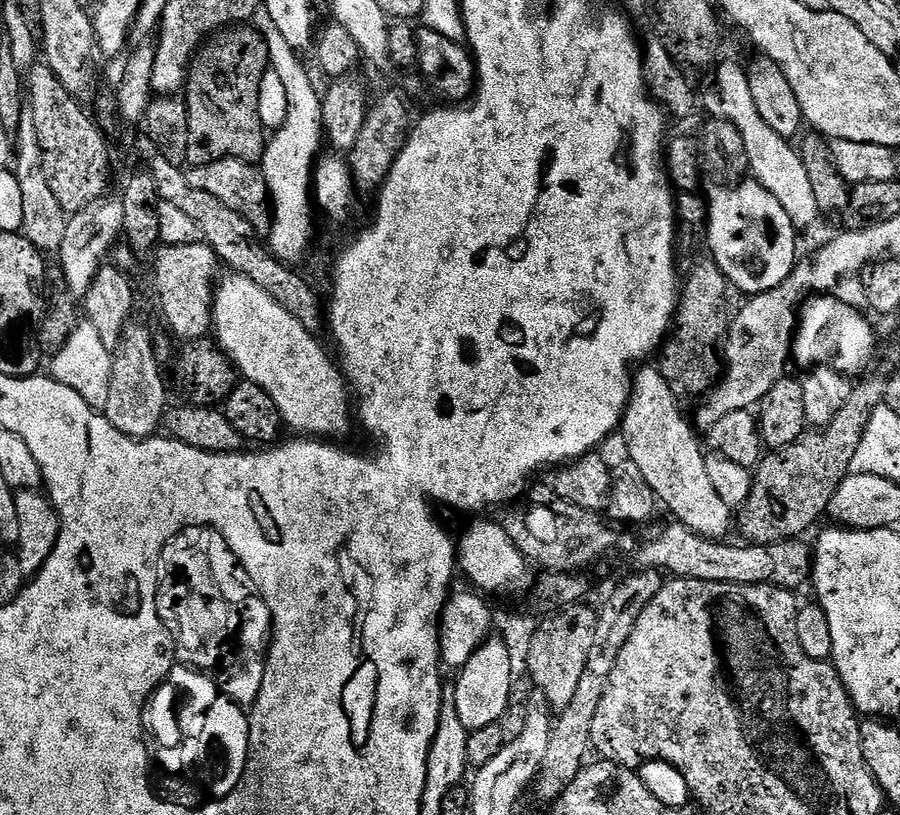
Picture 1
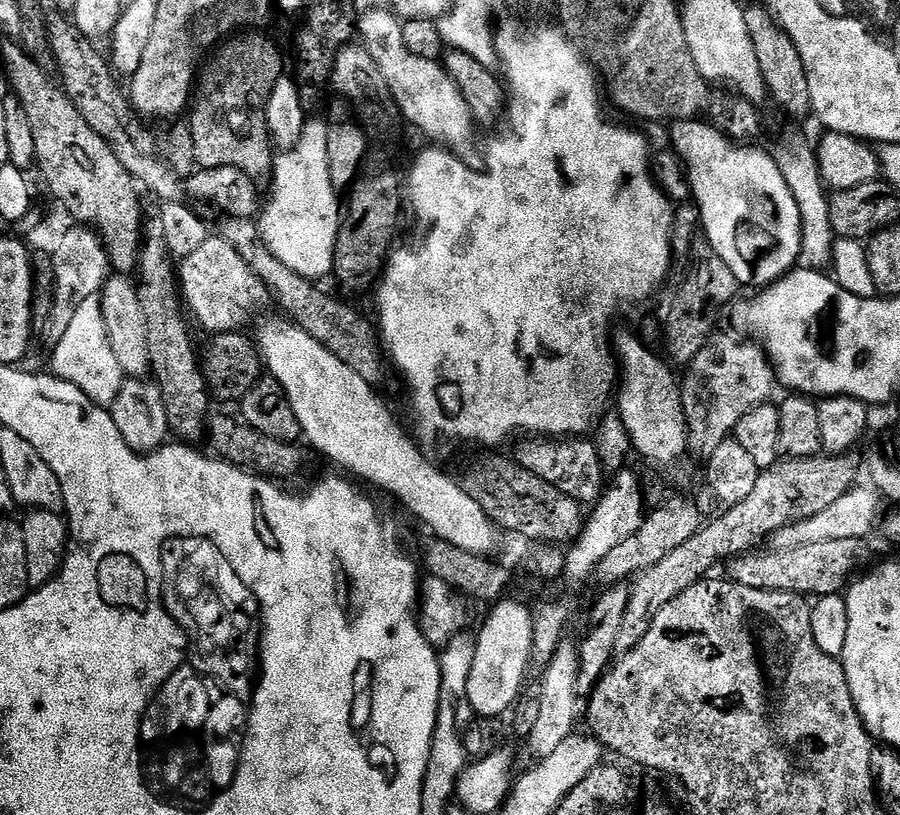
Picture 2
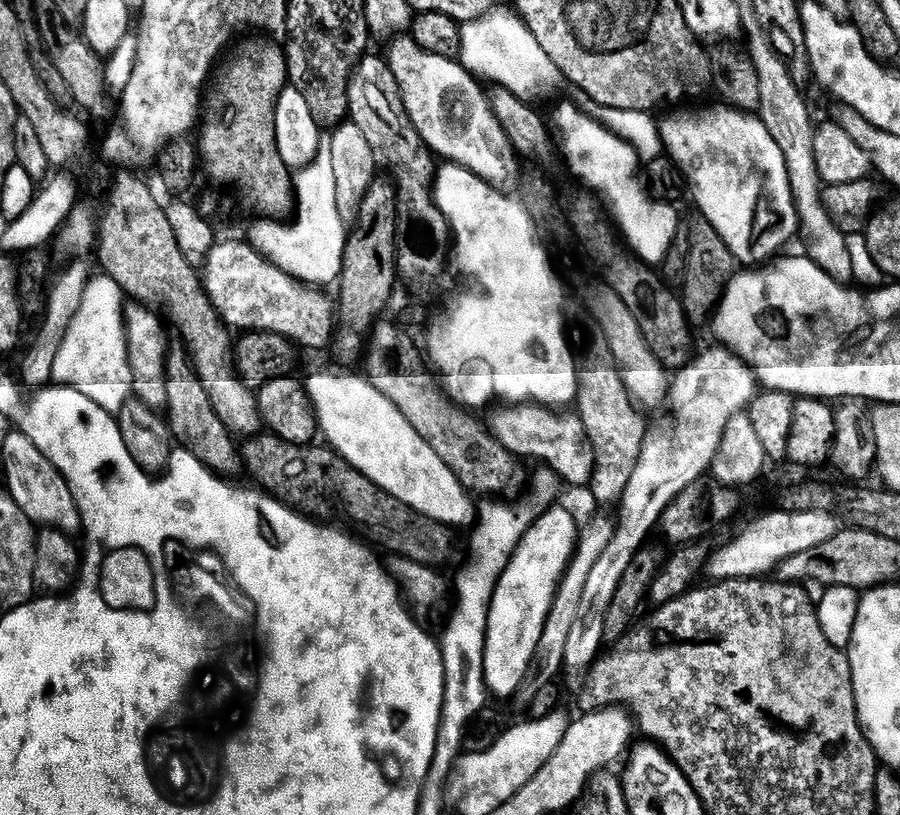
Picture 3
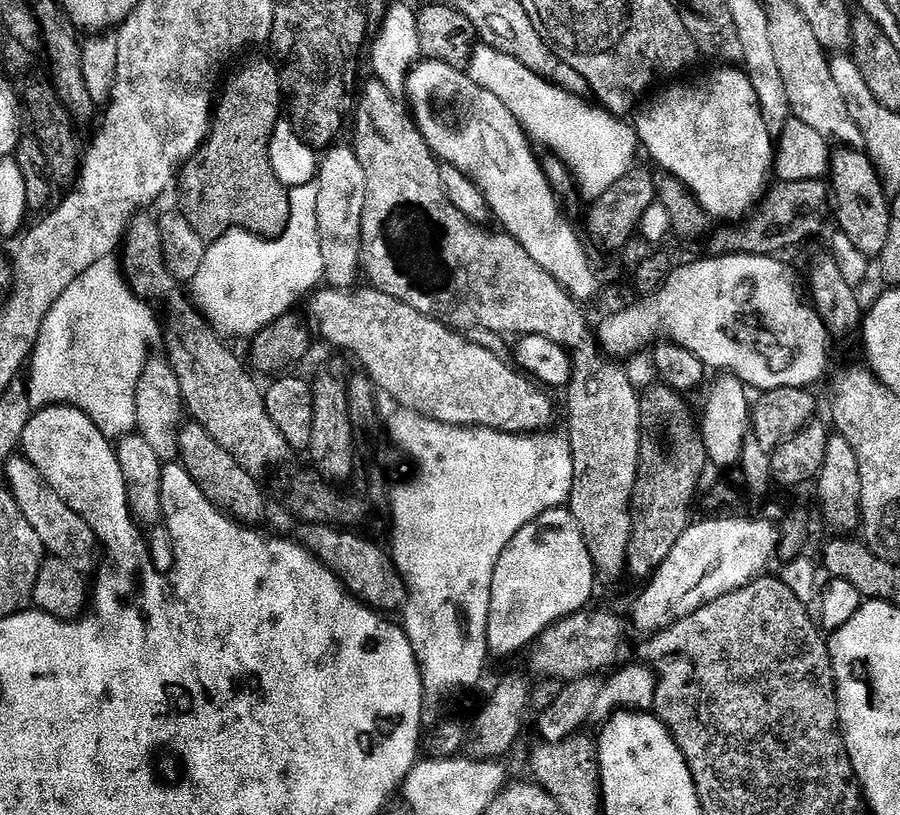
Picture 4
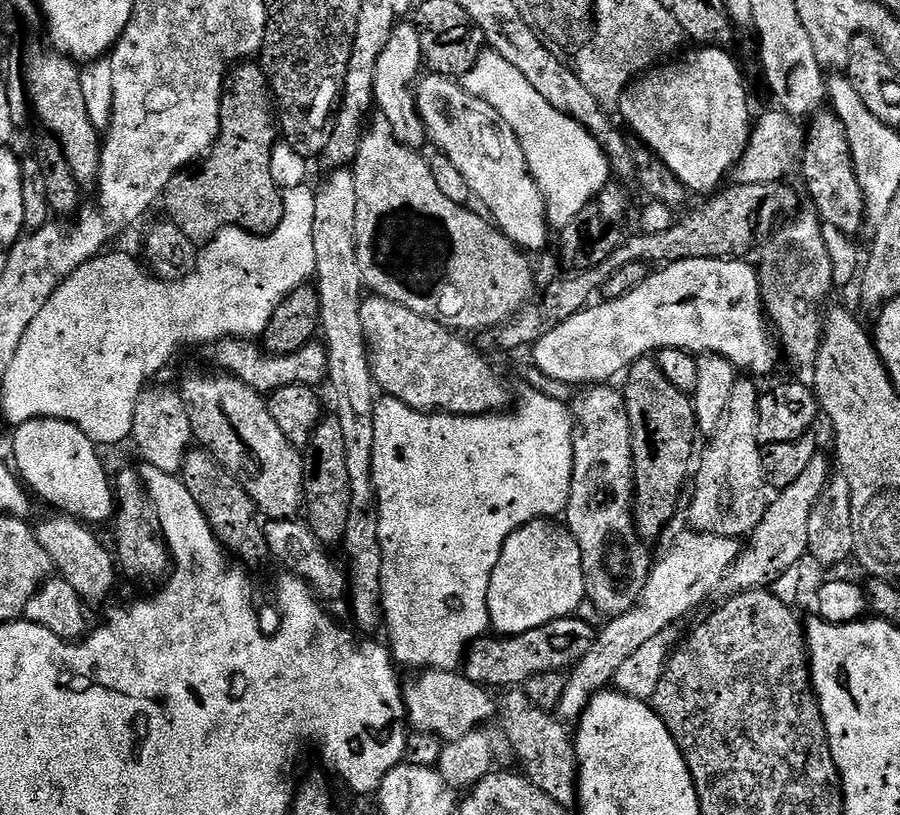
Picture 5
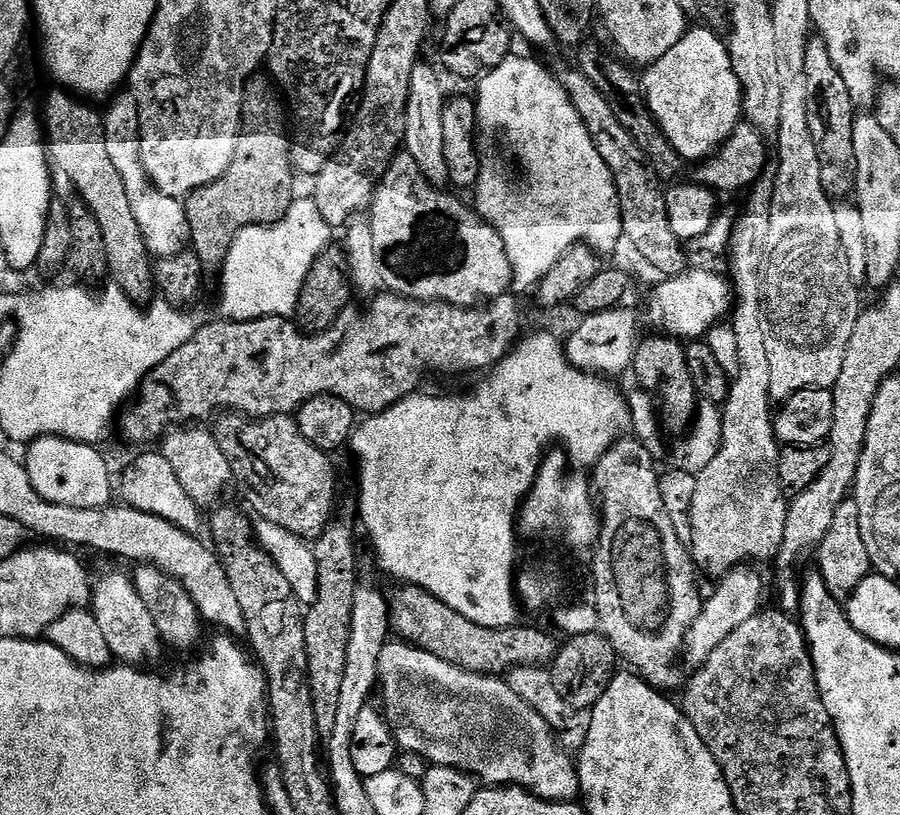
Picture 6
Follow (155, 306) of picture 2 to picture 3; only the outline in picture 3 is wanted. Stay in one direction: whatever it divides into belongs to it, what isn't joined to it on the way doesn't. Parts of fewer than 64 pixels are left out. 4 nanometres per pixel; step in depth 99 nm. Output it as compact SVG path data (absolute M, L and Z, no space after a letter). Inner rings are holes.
M174 346L169 349L165 360L165 375L167 400L164 408L171 437L173 439L176 437L179 447L186 449L188 453L194 454L216 476L227 480L233 479L232 476L236 476L243 471L243 457L237 445L235 448L233 437L214 414L208 396L206 396L206 391L195 376L183 347Z

